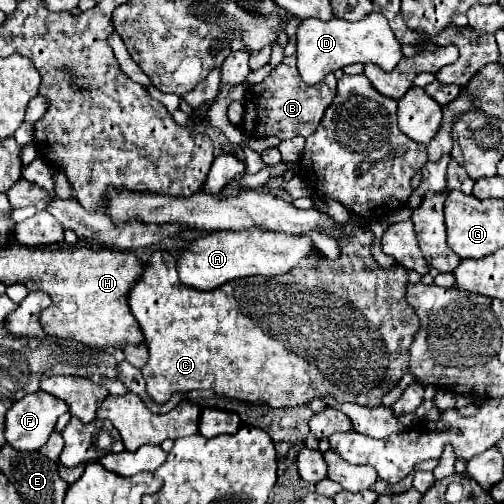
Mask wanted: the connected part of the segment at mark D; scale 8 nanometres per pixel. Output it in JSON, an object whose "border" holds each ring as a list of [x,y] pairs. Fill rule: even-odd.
{"border":[[[370,14],[358,22],[346,22],[340,18],[332,18],[328,22],[318,18],[306,18],[296,30],[296,46],[298,72],[306,84],[318,84],[328,72],[340,70],[354,62],[372,62],[390,72],[402,58],[400,42],[390,30],[390,24],[386,24],[386,18],[378,14]]]}

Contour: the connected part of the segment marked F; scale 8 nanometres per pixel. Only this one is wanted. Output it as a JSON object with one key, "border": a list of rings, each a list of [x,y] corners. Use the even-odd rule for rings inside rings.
{"border":[[[42,390],[26,394],[22,400],[14,402],[6,414],[6,442],[14,450],[38,450],[42,444],[46,444],[56,426],[56,420],[64,412],[68,412],[68,404],[56,396],[50,396]]]}

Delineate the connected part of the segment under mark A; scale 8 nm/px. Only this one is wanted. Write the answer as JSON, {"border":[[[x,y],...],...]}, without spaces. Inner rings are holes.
{"border":[[[222,230],[210,232],[210,236],[198,238],[190,244],[188,250],[178,258],[180,280],[198,290],[214,290],[224,282],[246,276],[282,276],[288,270],[296,268],[302,258],[310,258],[316,252],[316,246],[308,236],[290,236],[278,232],[262,232],[262,230]]]}

